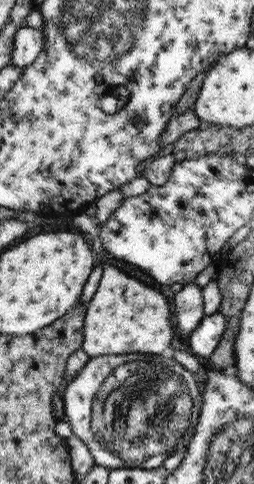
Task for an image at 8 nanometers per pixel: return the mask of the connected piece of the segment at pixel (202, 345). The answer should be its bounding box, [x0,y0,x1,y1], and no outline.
[188,312,227,361]

